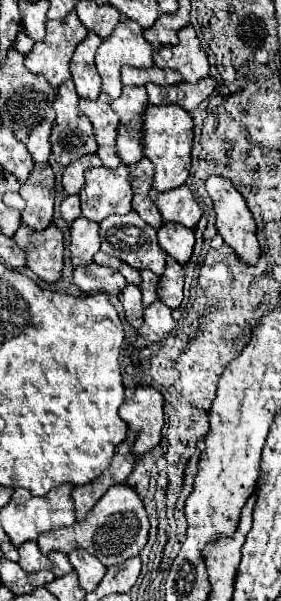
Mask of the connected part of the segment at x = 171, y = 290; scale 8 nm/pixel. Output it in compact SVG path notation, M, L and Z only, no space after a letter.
M167 256L167 266L163 276L159 278L157 284L157 296L169 306L169 308L177 308L183 300L183 266L173 260L171 256Z

